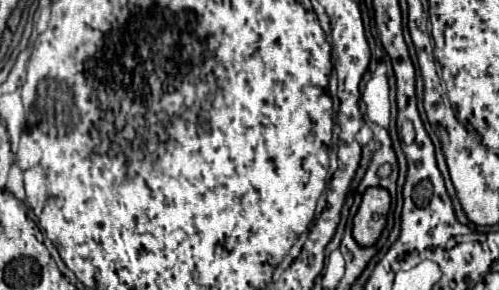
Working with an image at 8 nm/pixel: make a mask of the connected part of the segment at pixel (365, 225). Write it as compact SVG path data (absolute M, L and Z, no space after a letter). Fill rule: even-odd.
M367 187L359 205L359 211L353 219L353 237L359 245L369 247L373 245L383 227L385 227L385 217L389 211L389 191L383 187Z

